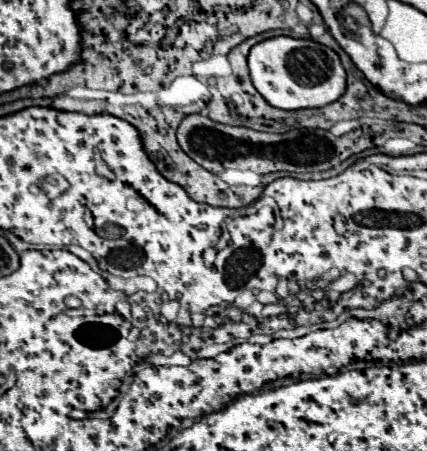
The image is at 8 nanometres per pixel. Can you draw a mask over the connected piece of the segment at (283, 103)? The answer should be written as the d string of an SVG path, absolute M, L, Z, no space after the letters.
M278 36L258 42L248 54L248 66L254 88L268 104L280 110L322 108L338 100L346 90L346 72L338 54L314 40Z

